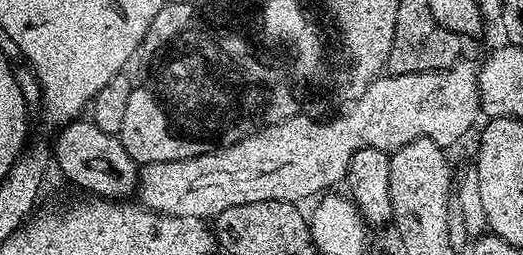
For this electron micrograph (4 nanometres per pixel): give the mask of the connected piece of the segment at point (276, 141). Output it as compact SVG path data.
M458 60L454 66L447 70L436 70L435 72L419 72L418 74L389 74L388 76L378 76L374 82L369 83L366 90L360 91L356 98L348 107L346 114L341 114L338 118L333 118L330 122L316 122L313 118L303 118L296 116L291 119L285 119L282 122L274 122L272 124L262 125L253 131L252 134L246 134L244 138L233 142L230 146L222 146L220 150L211 150L206 154L200 154L194 158L187 160L153 160L148 164L142 165L139 170L139 198L140 205L147 210L154 210L157 214L170 214L171 216L191 216L192 218L200 218L202 220L216 219L218 214L225 210L235 208L239 204L255 204L256 202L292 202L301 204L304 198L312 199L314 196L320 195L322 192L328 191L336 182L340 183L344 179L345 173L349 171L351 164L351 156L355 156L355 152L359 152L363 148L379 148L386 152L392 152L403 148L403 144L409 144L411 140L419 140L420 138L430 138L435 140L435 144L439 144L443 148L449 148L452 142L457 142L473 125L477 122L477 110L482 109L481 95L479 93L479 66L475 61L465 62L466 60Z

